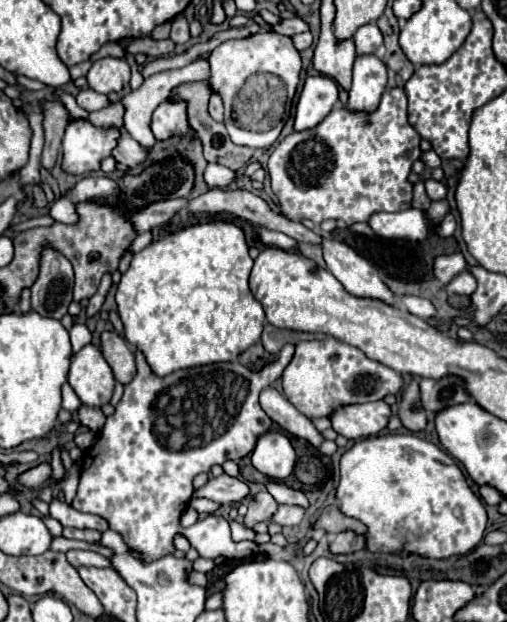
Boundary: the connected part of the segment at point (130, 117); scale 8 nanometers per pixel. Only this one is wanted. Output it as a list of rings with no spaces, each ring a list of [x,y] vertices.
[[[199,59],[199,61],[195,61],[195,63],[191,63],[191,65],[183,67],[183,69],[169,69],[169,71],[161,71],[161,73],[155,73],[155,75],[147,77],[139,89],[133,89],[133,91],[129,91],[125,97],[121,97],[121,105],[123,105],[123,109],[125,109],[125,117],[123,117],[125,129],[129,131],[129,135],[131,135],[141,147],[145,147],[147,151],[153,149],[155,137],[153,137],[153,133],[151,133],[151,129],[149,129],[149,117],[151,117],[153,109],[155,109],[161,101],[167,101],[167,99],[171,97],[171,91],[173,91],[175,87],[179,87],[179,85],[183,85],[183,83],[207,81],[207,79],[209,79],[209,63],[207,63],[205,59]]]

